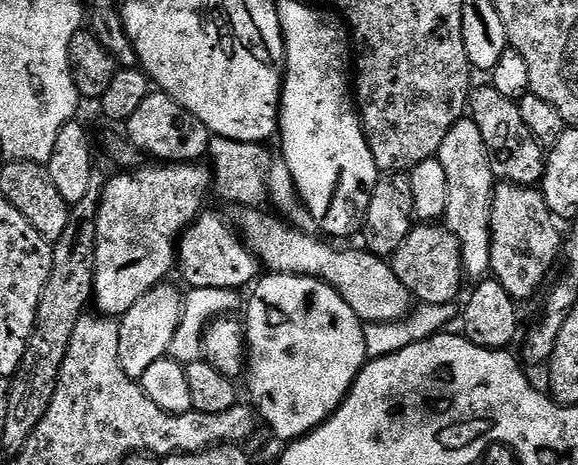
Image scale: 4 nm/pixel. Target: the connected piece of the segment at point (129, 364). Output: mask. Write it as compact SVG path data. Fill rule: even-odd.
M159 285L144 293L132 309L128 309L121 316L118 328L120 329L120 365L128 373L128 377L135 381L141 380L144 369L152 365L152 361L163 358L172 345L172 337L180 325L183 292L178 292L174 287Z

